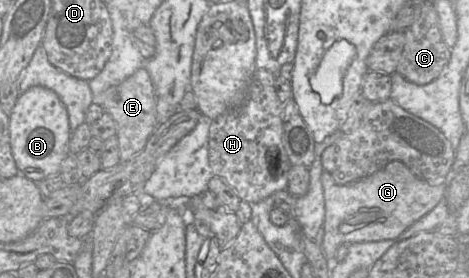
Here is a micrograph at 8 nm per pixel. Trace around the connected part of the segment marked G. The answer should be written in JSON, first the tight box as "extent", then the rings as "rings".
{"extent":[321,161,447,261],"rings":[[[391,161],[380,170],[373,174],[359,179],[355,182],[346,185],[337,184],[328,171],[323,170],[321,174],[321,183],[323,186],[324,200],[325,200],[325,220],[324,220],[324,236],[321,244],[321,249],[325,255],[326,261],[335,261],[336,251],[342,244],[351,244],[358,242],[380,241],[386,239],[394,239],[403,233],[408,227],[410,227],[417,220],[422,218],[428,212],[430,212],[443,198],[447,183],[441,183],[439,185],[431,185],[423,179],[417,177],[403,162]]]}

